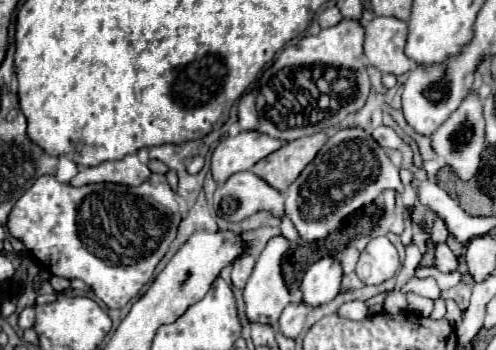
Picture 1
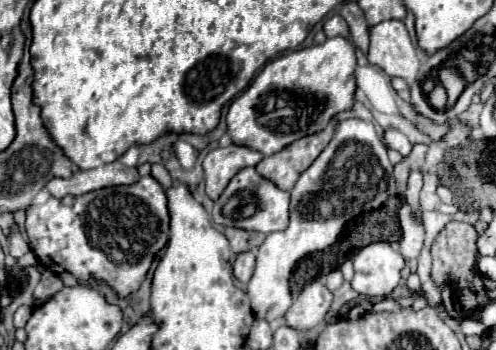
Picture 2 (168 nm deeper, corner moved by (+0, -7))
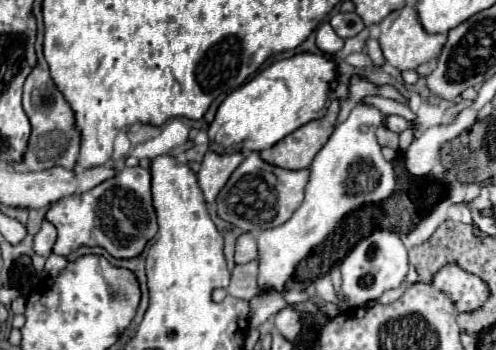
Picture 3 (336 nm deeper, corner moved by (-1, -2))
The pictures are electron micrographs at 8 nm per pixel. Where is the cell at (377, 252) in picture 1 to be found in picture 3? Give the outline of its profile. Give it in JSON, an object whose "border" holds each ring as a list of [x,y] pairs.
{"border":[[[377,230],[369,238],[363,238],[359,246],[339,264],[341,270],[341,294],[347,298],[349,306],[359,308],[369,300],[377,300],[385,290],[399,288],[407,274],[407,250],[397,232]]]}

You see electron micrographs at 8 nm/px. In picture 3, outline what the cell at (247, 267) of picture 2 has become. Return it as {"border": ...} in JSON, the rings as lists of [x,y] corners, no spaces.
{"border":[[[245,232],[235,242],[235,264],[251,262],[257,256],[257,240],[253,234]]]}

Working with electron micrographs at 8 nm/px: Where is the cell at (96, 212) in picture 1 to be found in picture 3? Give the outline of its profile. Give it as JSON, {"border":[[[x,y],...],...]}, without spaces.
{"border":[[[139,166],[123,168],[93,190],[69,196],[53,204],[47,220],[57,226],[55,254],[67,256],[79,246],[103,246],[115,258],[133,258],[157,232],[155,208],[151,204],[151,174]]]}

